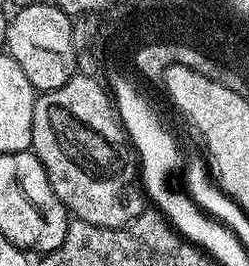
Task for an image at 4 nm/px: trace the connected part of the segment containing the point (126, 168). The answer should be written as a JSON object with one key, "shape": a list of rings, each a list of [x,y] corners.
{"shape":[[[73,74],[58,90],[39,93],[34,106],[31,151],[42,162],[54,194],[75,219],[103,228],[126,226],[146,207],[138,179],[138,153],[120,120],[109,89],[88,74]]]}

